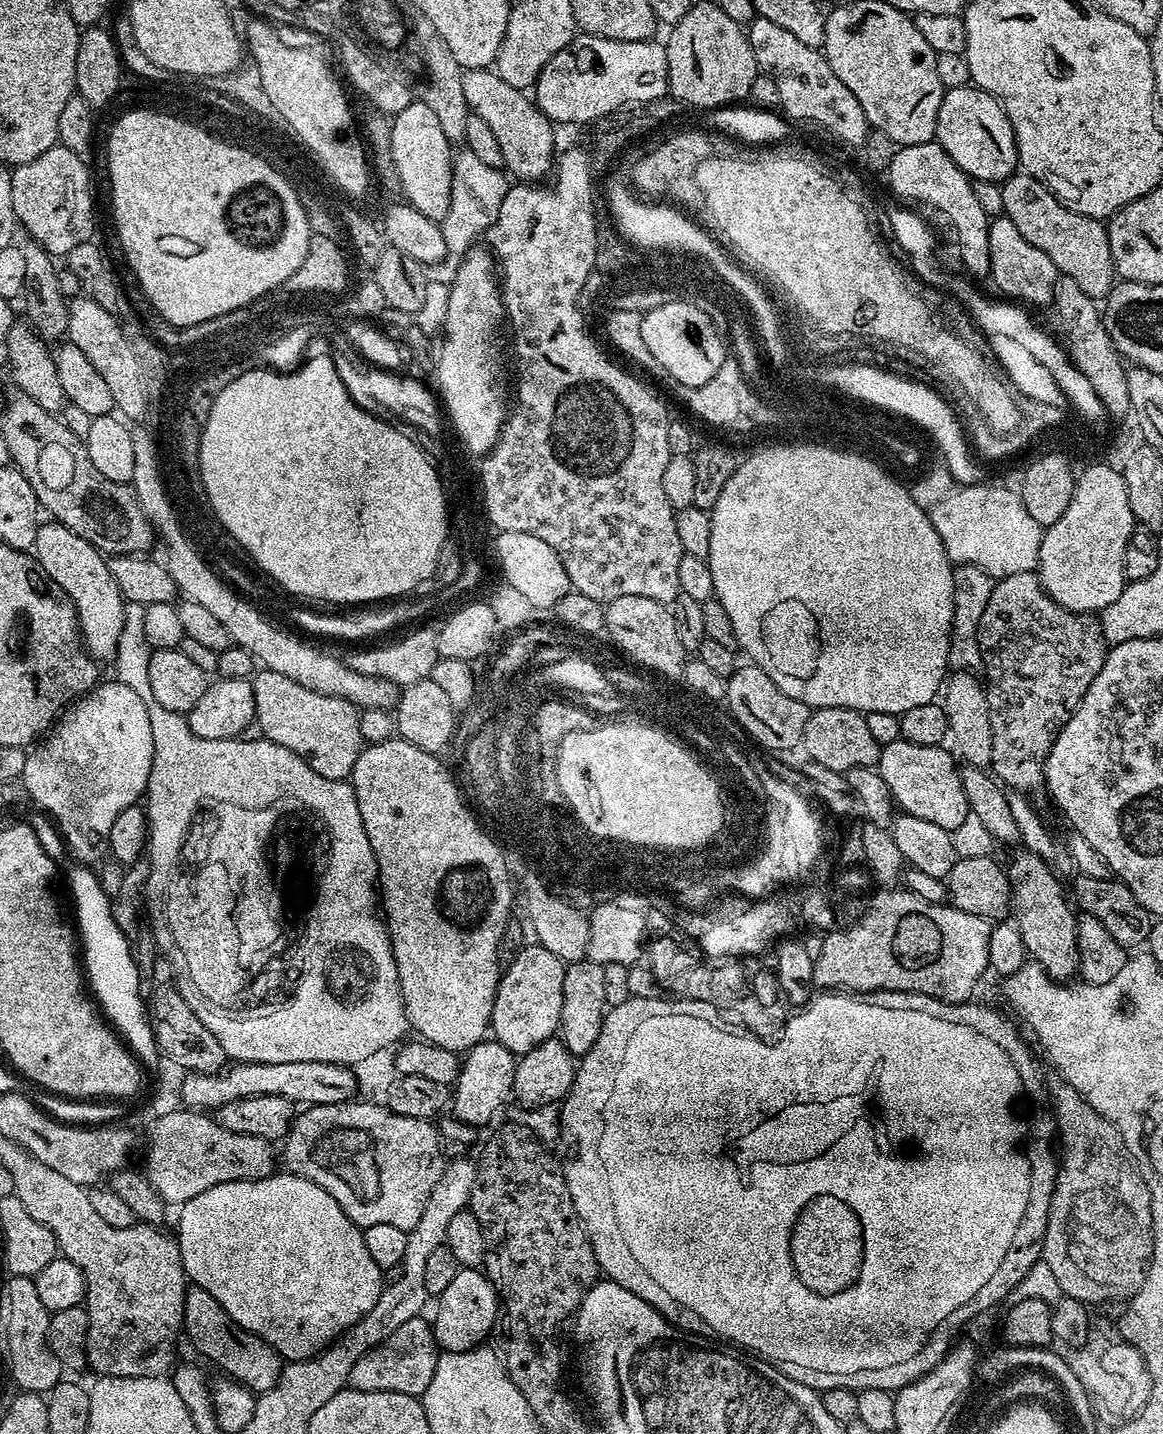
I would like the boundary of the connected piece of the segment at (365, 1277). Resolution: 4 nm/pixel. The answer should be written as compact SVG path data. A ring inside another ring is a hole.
M280 1170L256 1180L222 1182L190 1198L179 1212L184 1275L211 1294L238 1326L270 1342L285 1361L304 1360L321 1352L378 1302L382 1269L366 1251L362 1229L322 1186L314 1186L304 1176Z

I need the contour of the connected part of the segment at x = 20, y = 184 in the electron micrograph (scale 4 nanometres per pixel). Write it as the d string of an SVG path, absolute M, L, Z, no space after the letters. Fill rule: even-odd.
M59 146L46 150L46 154L38 154L34 162L15 165L11 169L12 193L14 194L14 214L19 227L29 232L31 239L41 245L53 257L67 257L79 243L93 239L92 227L96 220L92 217L92 176L84 165L85 157L74 150L66 150Z

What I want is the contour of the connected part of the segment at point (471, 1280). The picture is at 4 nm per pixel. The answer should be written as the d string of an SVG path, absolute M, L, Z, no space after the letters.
M461 1268L458 1274L454 1274L454 1282L450 1282L446 1290L442 1290L435 1304L436 1343L445 1352L461 1352L481 1347L487 1341L484 1339L491 1334L492 1328L494 1332L497 1327L501 1309L496 1287L480 1268Z

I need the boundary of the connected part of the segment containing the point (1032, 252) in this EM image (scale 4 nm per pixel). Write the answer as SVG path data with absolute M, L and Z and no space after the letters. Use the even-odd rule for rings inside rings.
M997 216L988 225L988 241L990 242L990 266L988 276L992 284L1001 292L1001 297L1012 302L1019 302L1029 309L1044 308L1053 303L1055 298L1058 273L1050 257L1042 254L1038 246L1026 242L1018 231L1018 226L1008 216Z

